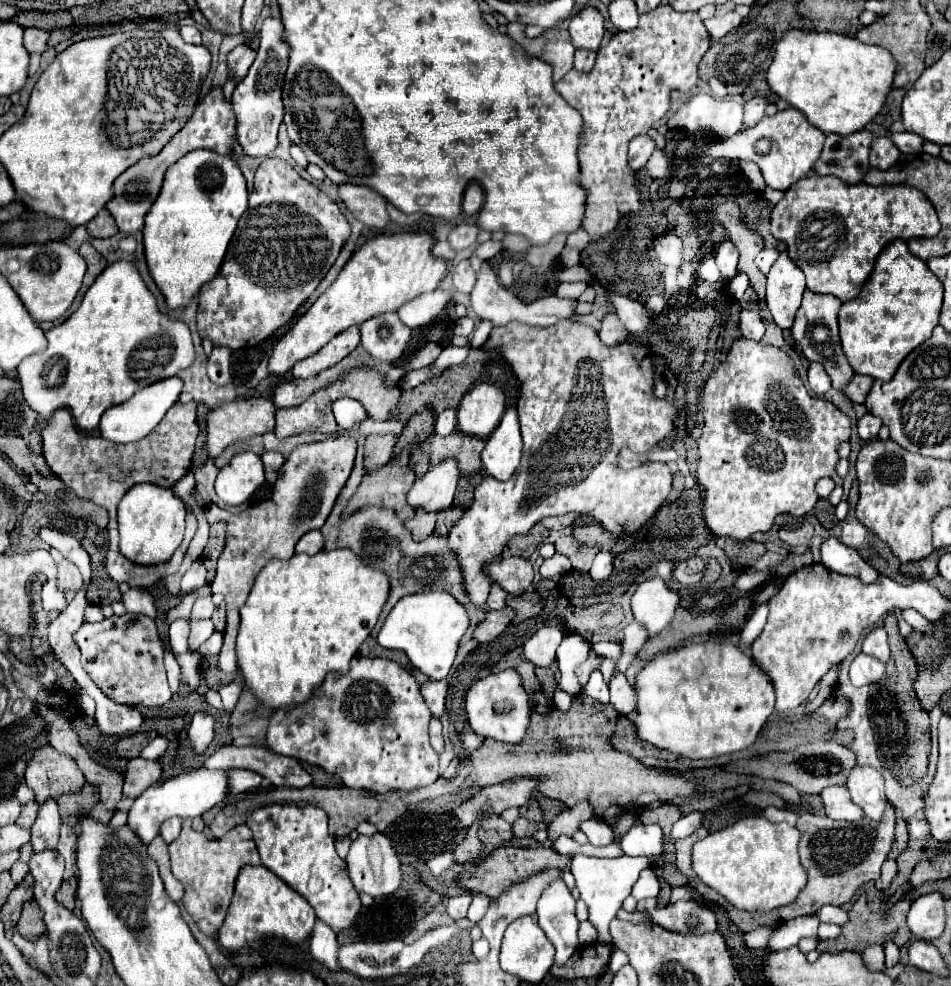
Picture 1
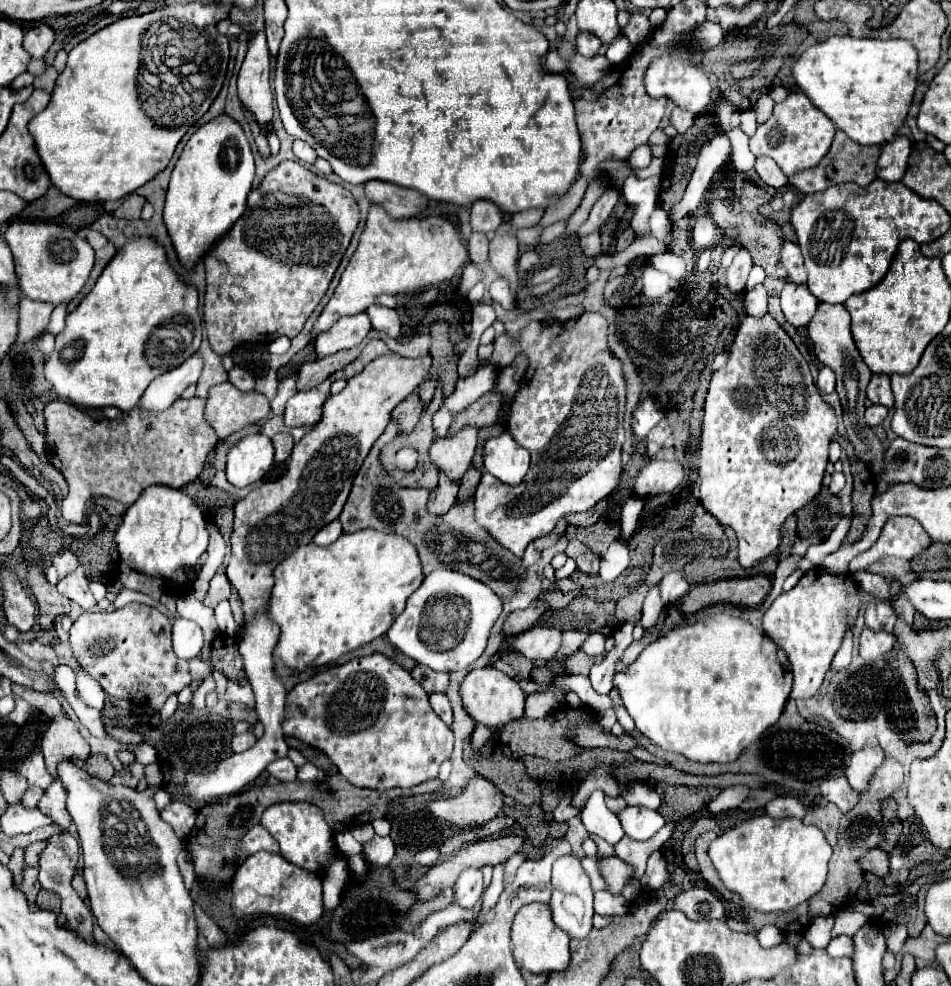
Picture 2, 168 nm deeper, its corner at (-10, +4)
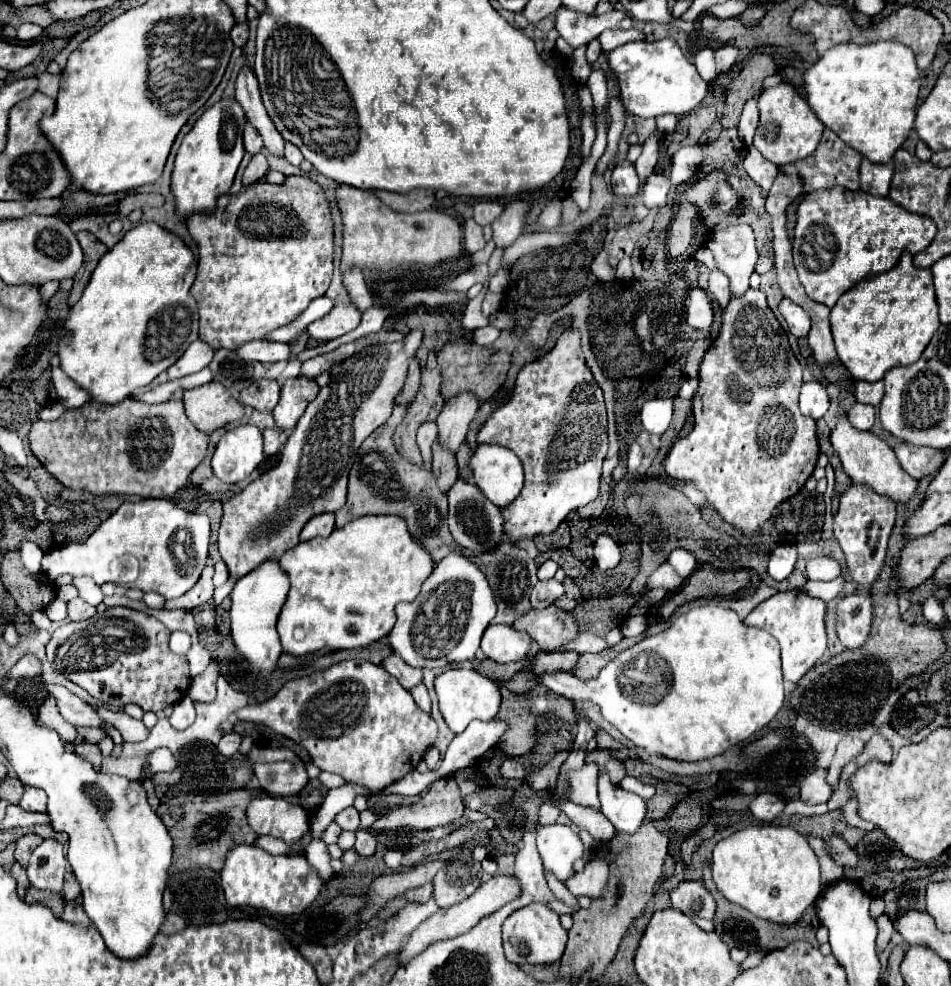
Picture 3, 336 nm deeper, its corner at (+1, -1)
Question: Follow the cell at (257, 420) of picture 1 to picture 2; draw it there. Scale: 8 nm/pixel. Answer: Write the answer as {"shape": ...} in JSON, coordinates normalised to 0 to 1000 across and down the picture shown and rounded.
{"shape":[[[242,386],[229,388],[219,397],[217,427],[225,433],[231,445],[252,437],[259,431],[278,425],[284,419],[284,409],[271,397],[252,397]]]}

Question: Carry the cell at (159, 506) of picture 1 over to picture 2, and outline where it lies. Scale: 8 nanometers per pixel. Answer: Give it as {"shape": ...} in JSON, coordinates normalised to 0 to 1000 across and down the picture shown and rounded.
{"shape":[[[160,492],[135,514],[120,541],[126,569],[137,577],[179,587],[187,593],[198,589],[196,577],[204,577],[219,555],[219,534],[212,516],[189,496]]]}

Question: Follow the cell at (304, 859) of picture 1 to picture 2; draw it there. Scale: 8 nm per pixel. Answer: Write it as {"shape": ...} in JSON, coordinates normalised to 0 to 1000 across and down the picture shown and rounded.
{"shape":[[[297,812],[290,816],[284,816],[278,825],[275,825],[275,839],[282,841],[282,845],[292,853],[294,857],[294,865],[309,877],[324,881],[328,885],[339,885],[339,881],[343,881],[345,873],[349,873],[351,863],[349,863],[349,855],[351,855],[351,847],[347,837],[341,833],[339,823],[332,816],[324,816],[320,812]]]}

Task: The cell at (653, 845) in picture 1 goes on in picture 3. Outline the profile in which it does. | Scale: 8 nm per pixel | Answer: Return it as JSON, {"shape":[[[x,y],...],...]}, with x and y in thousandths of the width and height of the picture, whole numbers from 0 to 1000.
{"shape":[[[630,787],[630,813],[634,828],[649,840],[649,844],[668,846],[678,832],[678,813],[664,803],[653,801],[640,793],[640,787]]]}

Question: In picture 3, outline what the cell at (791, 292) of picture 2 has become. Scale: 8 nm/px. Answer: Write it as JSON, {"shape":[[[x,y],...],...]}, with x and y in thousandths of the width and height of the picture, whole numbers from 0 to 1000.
{"shape":[[[823,302],[821,308],[819,308],[819,316],[821,316],[823,323],[828,325],[830,337],[832,337],[834,341],[838,341],[838,343],[849,341],[853,327],[851,327],[851,320],[842,314],[842,310],[838,310],[838,308],[830,306],[828,302]]]}

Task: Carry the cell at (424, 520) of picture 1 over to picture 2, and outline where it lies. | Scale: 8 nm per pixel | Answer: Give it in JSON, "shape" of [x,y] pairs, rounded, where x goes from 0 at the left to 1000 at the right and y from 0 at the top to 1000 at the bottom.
{"shape":[[[467,480],[463,482],[463,488],[454,500],[454,506],[450,510],[450,516],[452,520],[469,520],[477,508],[479,508],[479,502],[482,502],[482,494],[484,494],[484,488],[477,488],[477,486],[471,486]]]}

